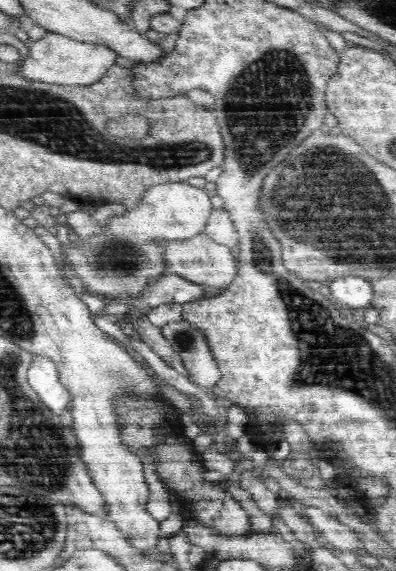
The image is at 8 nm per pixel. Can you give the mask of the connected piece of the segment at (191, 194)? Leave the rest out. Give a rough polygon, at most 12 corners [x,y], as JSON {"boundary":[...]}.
{"boundary":[[149,186],[70,251],[88,291],[138,297],[165,244],[203,234],[211,193]]}

